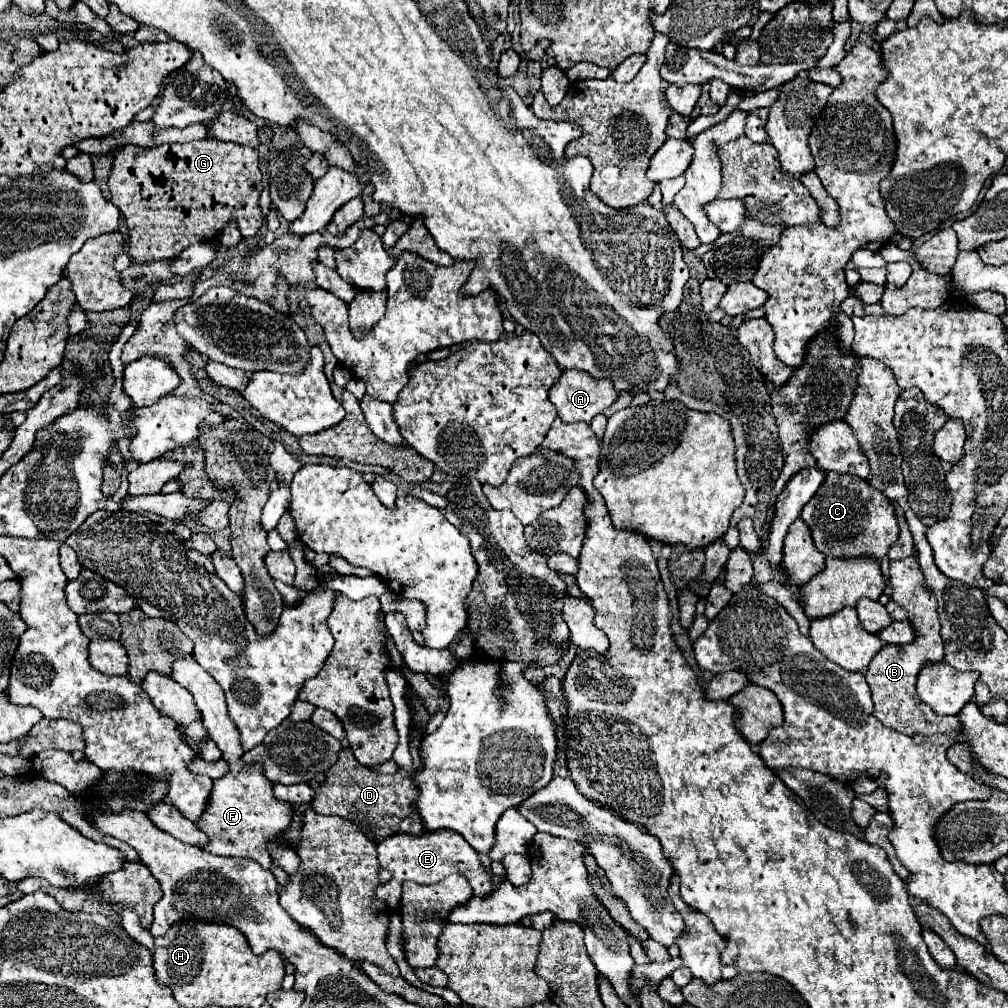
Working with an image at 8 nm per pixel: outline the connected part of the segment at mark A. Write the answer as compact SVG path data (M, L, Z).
M564 370L548 390L550 402L556 406L562 422L590 422L596 414L608 408L618 392L606 380L594 380L576 370Z

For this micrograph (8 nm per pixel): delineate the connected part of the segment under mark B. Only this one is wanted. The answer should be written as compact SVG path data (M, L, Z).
M912 556L904 560L890 562L890 600L894 600L898 606L902 606L908 612L908 622L914 626L914 642L904 646L884 646L874 660L868 666L866 682L872 690L874 700L874 714L880 718L880 722L892 730L904 732L904 734L952 734L952 738L960 736L960 722L956 716L938 716L930 706L926 706L918 694L916 694L916 678L920 670L926 664L940 664L944 660L944 644L940 638L940 622L936 616L936 602L934 596L922 588L922 572L918 570L918 562Z

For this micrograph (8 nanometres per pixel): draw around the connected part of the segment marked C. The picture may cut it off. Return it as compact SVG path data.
M828 472L822 488L812 496L812 500L804 506L800 518L806 522L806 526L812 532L814 546L826 556L826 558L874 558L882 560L890 546L898 540L898 522L894 514L894 506L886 502L886 496L878 490L874 490L866 480L848 476L848 474L834 474Z

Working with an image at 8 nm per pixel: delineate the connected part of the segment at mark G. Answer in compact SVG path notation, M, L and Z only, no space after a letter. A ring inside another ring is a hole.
M204 138L204 140L196 140L196 142L188 142L188 144L160 144L154 148L142 148L142 146L124 146L120 152L114 154L114 166L112 166L112 174L108 180L108 188L110 188L110 202L114 202L114 206L120 208L120 212L126 216L126 226L128 226L128 254L136 264L150 264L150 262L158 262L158 260L168 260L174 258L176 254L180 254L184 248L196 244L196 242L210 242L214 238L220 236L222 228L230 222L234 222L240 230L240 234L244 238L252 238L260 226L262 226L262 212L258 206L258 198L262 192L262 174L258 168L258 150L254 148L244 148L244 146L234 146L234 144L226 144L214 138Z

